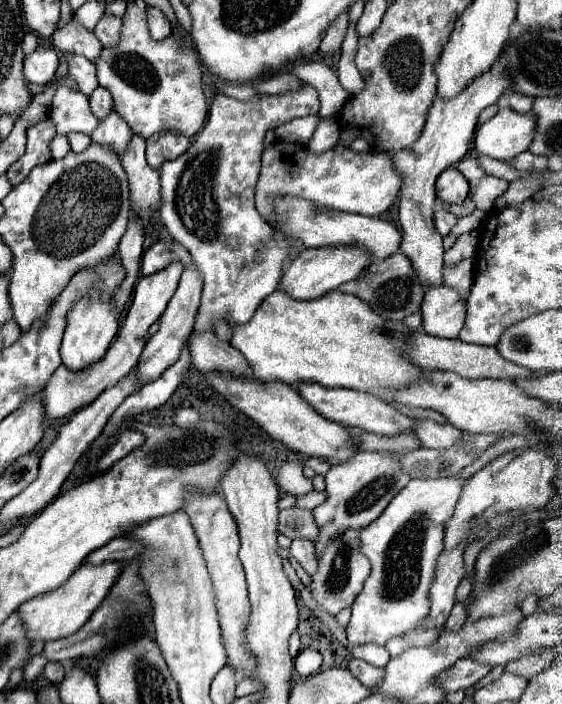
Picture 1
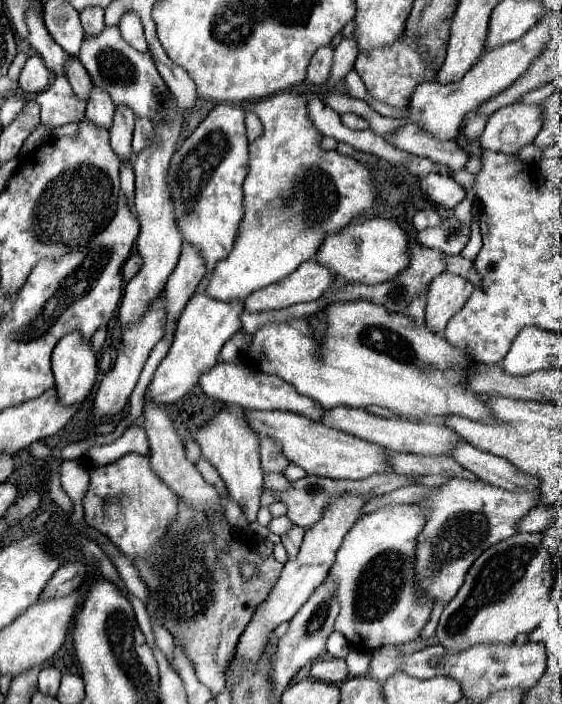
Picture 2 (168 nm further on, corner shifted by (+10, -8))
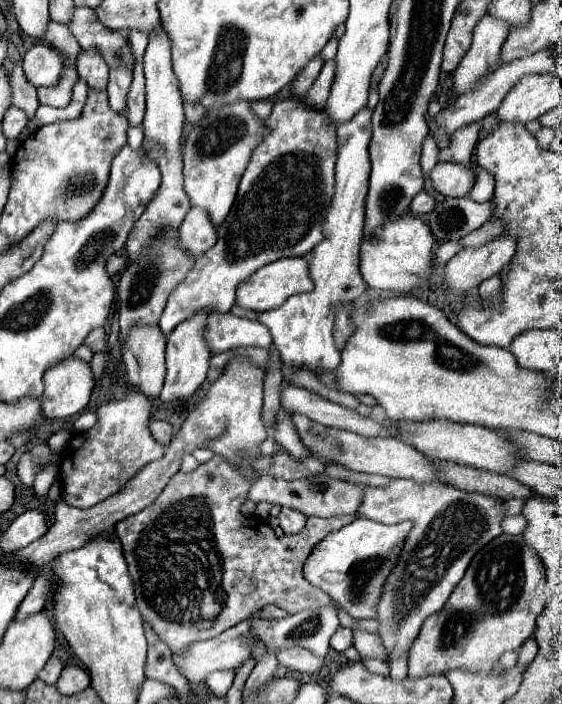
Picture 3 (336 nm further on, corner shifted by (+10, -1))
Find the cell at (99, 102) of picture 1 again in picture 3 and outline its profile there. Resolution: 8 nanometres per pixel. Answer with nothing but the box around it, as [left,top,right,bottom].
[45,21,81,59]

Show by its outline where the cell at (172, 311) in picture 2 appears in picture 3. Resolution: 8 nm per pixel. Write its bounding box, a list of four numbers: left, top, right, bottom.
[181,209,215,257]

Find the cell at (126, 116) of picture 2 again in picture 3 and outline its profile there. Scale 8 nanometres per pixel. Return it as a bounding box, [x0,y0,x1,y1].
[107,67,131,111]

